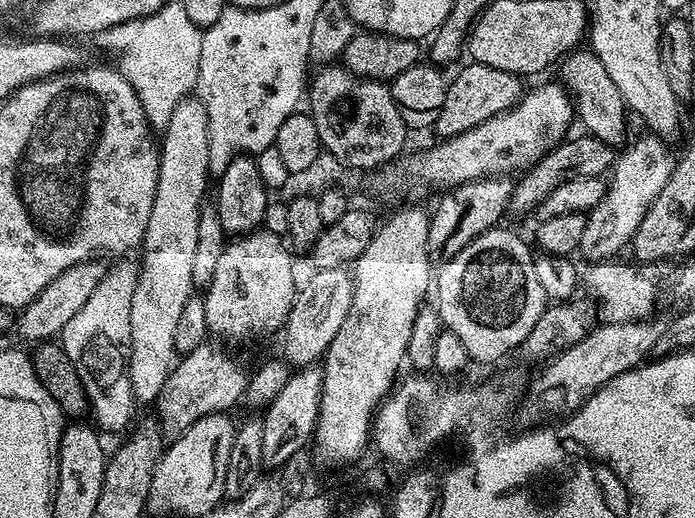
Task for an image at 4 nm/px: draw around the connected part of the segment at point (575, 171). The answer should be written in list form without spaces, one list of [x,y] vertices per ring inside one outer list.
[[[587,134],[574,136],[561,140],[541,160],[536,161],[531,168],[527,169],[527,172],[519,177],[519,179],[521,178],[520,181],[517,179],[513,183],[512,193],[508,199],[507,211],[509,213],[528,211],[531,213],[564,180],[574,179],[578,176],[582,178],[590,178],[591,176],[603,177],[613,167],[613,145],[602,142],[596,136],[589,136]]]

